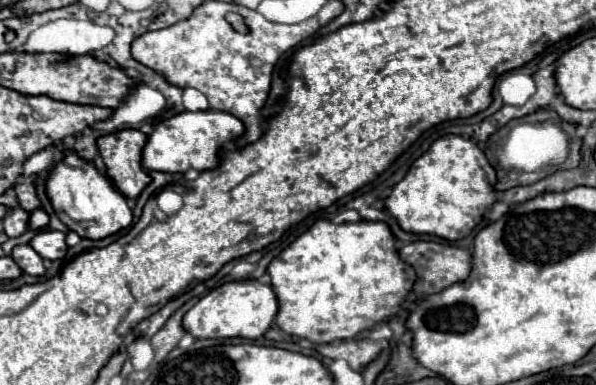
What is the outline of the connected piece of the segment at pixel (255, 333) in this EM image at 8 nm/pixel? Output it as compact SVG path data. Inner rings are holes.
M230 281L204 295L184 315L182 327L196 339L260 339L270 329L276 313L278 299L270 285L256 285L254 281Z

